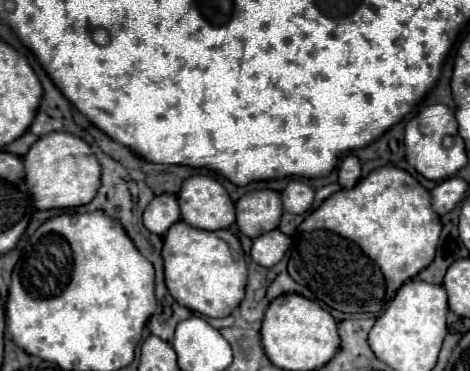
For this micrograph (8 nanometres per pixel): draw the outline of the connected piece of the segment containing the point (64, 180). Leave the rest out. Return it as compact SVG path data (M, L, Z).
M53 131L43 135L33 143L23 161L25 183L29 183L29 191L37 209L69 209L85 205L97 195L97 189L101 187L101 165L97 157L83 139L71 133Z

